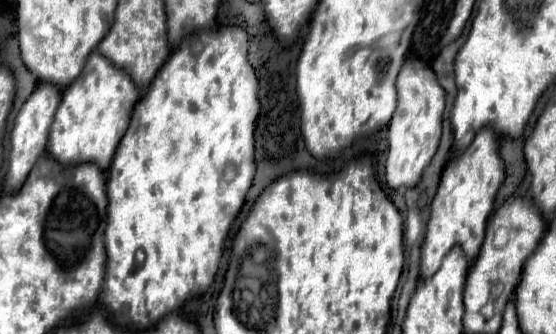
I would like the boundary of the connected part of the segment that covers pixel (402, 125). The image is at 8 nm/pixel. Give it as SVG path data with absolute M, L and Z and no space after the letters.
M410 59L404 63L398 81L398 107L388 127L388 159L386 159L386 183L392 189L400 187L416 187L424 169L432 161L442 129L442 113L444 113L444 89L440 87L434 71L418 59Z

